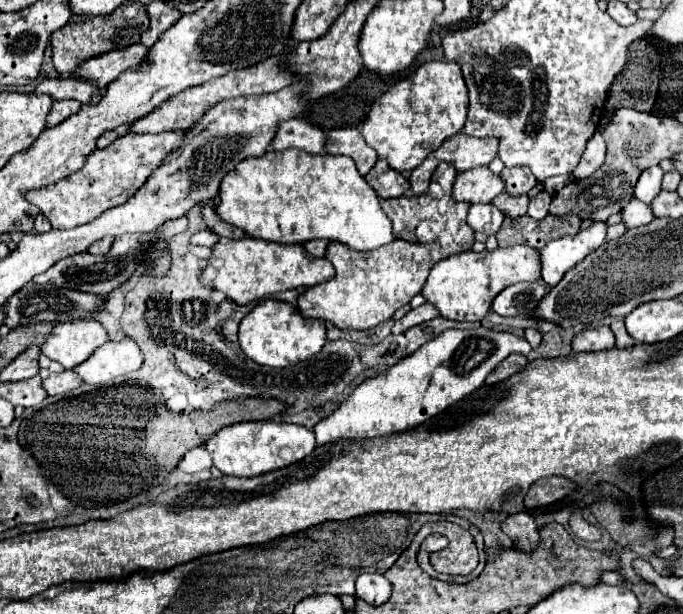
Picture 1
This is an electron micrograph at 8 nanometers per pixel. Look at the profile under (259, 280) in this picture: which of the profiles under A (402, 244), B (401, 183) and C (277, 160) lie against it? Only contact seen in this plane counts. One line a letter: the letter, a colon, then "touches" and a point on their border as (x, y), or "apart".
A: touches (328, 279)
B: apart
C: touches (274, 242)

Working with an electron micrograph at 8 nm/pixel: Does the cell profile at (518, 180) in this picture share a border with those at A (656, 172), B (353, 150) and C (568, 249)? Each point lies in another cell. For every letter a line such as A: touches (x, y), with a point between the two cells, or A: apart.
A: apart
B: apart
C: apart

